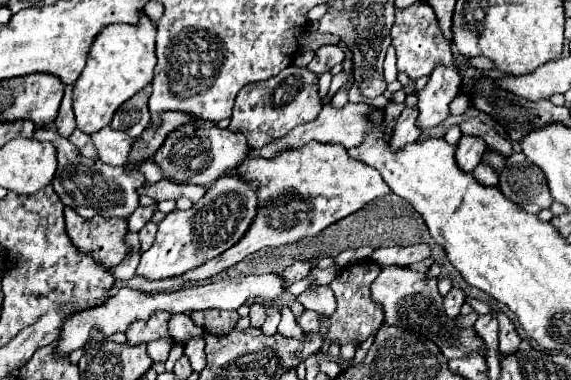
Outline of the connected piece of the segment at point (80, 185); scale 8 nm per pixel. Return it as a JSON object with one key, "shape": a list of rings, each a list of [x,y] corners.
{"shape":[[[39,128],[35,132],[35,138],[43,142],[49,140],[55,146],[59,168],[51,184],[57,196],[61,198],[61,202],[73,208],[79,216],[93,218],[95,214],[101,214],[107,218],[113,218],[113,216],[129,218],[139,208],[137,190],[145,184],[141,172],[133,172],[133,170],[127,170],[125,166],[109,166],[109,164],[103,164],[101,160],[85,158],[67,138],[63,138],[57,130],[51,130],[51,128]]]}

